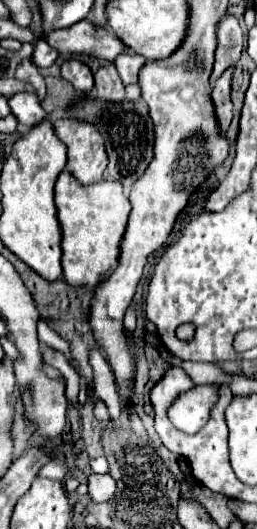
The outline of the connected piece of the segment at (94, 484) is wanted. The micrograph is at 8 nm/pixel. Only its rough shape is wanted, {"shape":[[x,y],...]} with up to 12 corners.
{"shape":[[89,475],[93,501],[115,497],[117,483],[111,475]]}

